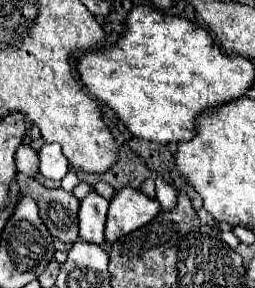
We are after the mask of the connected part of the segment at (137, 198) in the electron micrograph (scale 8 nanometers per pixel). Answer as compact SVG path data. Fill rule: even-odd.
M122 189L114 195L108 209L106 221L106 243L112 245L116 239L140 229L142 225L150 223L162 211L156 199L150 199L142 191L136 189Z

